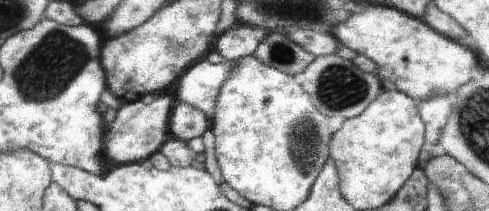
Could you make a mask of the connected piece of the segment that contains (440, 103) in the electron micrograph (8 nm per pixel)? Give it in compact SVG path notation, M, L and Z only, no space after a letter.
M448 95L433 97L430 101L417 103L417 107L425 124L425 144L424 148L430 153L432 158L441 153L439 138L443 128L447 123L452 104Z

